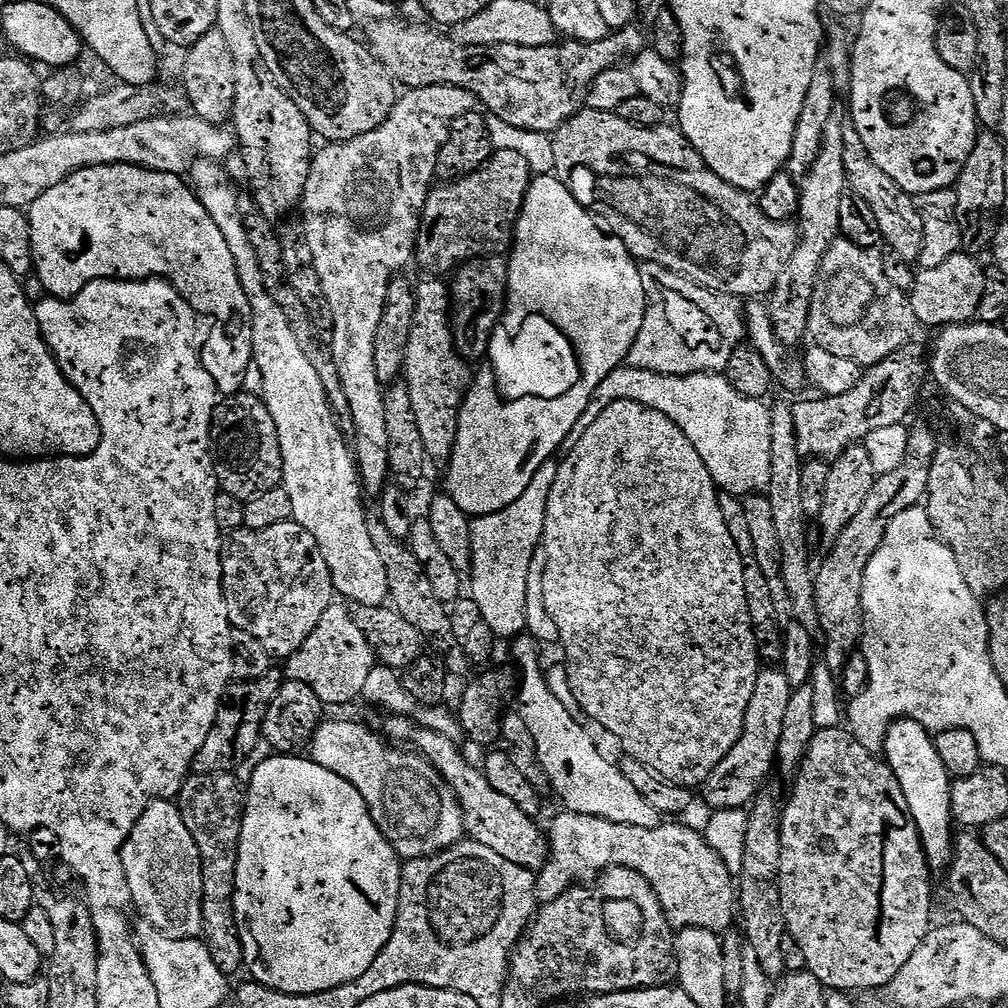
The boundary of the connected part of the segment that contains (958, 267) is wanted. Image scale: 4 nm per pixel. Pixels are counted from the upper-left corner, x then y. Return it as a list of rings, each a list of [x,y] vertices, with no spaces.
[[[961,250],[946,258],[942,266],[920,268],[916,281],[910,287],[910,299],[914,306],[917,325],[933,330],[947,328],[949,324],[967,324],[977,319],[980,303],[984,297],[986,277],[980,269],[979,259]]]

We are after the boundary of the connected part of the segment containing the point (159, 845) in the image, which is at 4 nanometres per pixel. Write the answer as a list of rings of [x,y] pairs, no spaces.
[[[153,800],[140,813],[130,838],[126,838],[122,850],[122,870],[126,874],[126,886],[130,886],[131,907],[137,908],[144,917],[143,923],[150,924],[162,934],[175,940],[195,940],[203,937],[202,922],[202,858],[194,842],[194,834],[186,830],[179,807],[172,800]]]

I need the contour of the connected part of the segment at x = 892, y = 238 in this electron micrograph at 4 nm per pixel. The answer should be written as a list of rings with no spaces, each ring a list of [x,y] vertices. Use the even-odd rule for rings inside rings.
[[[849,134],[844,144],[842,143],[842,151],[848,188],[855,196],[862,198],[862,202],[866,202],[870,210],[874,210],[874,215],[878,218],[878,230],[882,230],[884,235],[883,243],[892,247],[892,252],[898,259],[915,265],[924,245],[922,218],[920,211],[916,209],[915,199],[909,193],[903,192],[894,182],[894,178],[890,178],[890,174],[878,170],[876,163],[868,157],[868,151],[859,136]]]

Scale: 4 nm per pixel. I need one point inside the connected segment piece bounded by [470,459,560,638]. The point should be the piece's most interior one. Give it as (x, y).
(502, 543)

